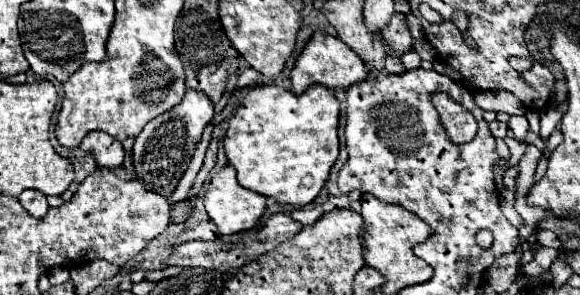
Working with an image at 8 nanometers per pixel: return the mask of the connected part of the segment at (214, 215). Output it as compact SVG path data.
M226 165L222 171L218 171L212 177L212 181L206 189L206 195L204 195L204 205L206 205L210 219L220 229L220 233L234 235L240 231L250 231L256 225L256 221L262 217L262 213L266 209L266 197L260 193L252 193L250 189L244 189L236 181L236 169L232 165Z

